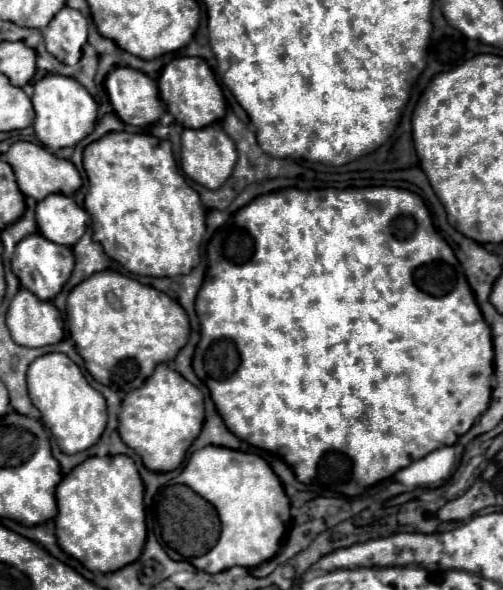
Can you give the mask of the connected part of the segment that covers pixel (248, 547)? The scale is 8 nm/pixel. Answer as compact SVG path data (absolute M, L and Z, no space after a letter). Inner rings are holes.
M206 446L190 454L186 466L174 482L190 486L202 498L212 502L222 522L218 544L208 554L190 560L198 570L216 574L232 566L252 568L274 558L280 550L286 534L286 522L282 516L290 514L290 498L286 496L280 478L258 454Z

